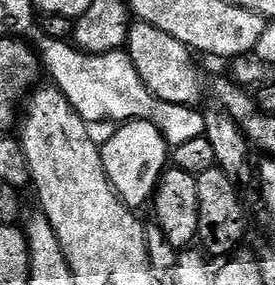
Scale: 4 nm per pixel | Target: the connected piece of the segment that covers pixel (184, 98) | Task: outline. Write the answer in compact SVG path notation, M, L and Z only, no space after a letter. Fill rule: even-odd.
M136 21L128 32L125 50L130 54L143 83L160 100L175 105L200 105L199 101L203 98L203 78L199 75L198 68L191 63L193 51L185 44L173 40L173 36L161 32L161 28Z

